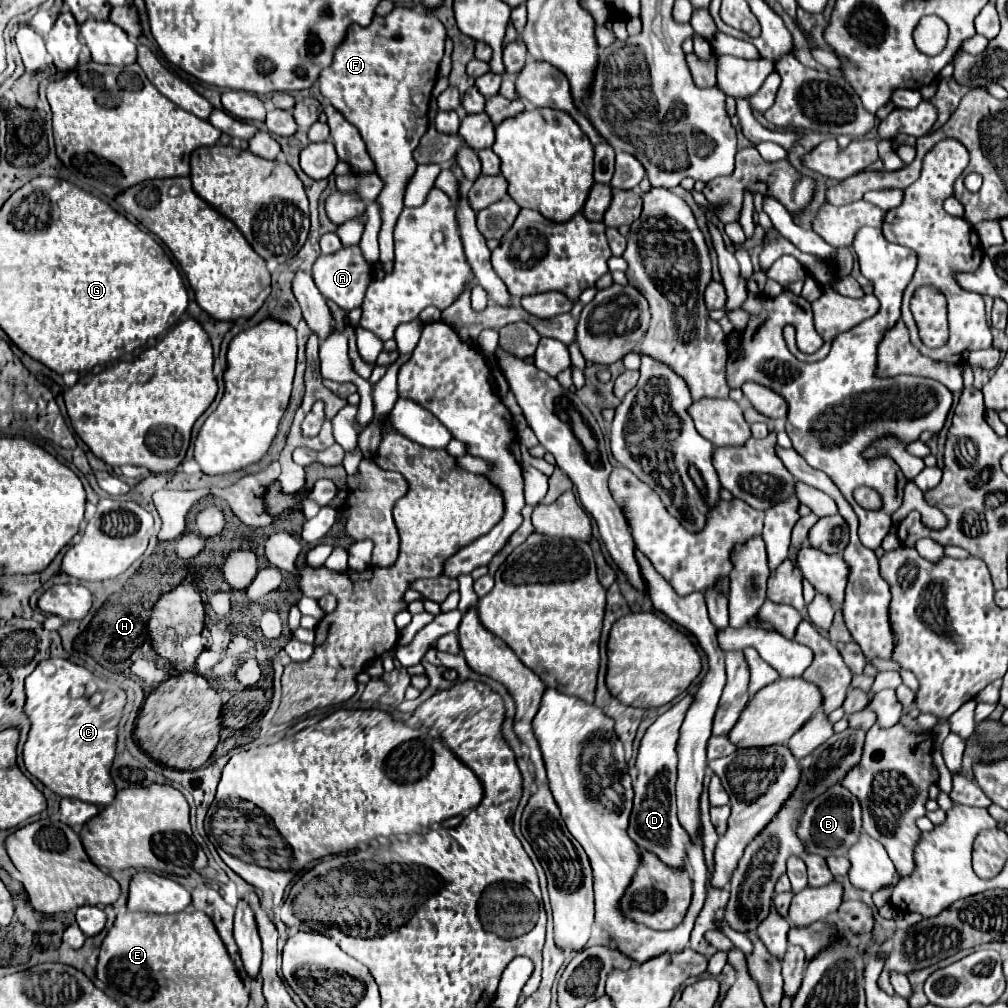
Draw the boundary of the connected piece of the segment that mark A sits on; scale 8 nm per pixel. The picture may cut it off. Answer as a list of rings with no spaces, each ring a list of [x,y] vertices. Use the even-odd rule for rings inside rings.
[[[359,246],[341,248],[341,252],[335,252],[333,256],[319,256],[313,264],[313,280],[319,288],[319,292],[333,300],[337,306],[341,306],[345,312],[351,312],[353,308],[361,306],[365,290],[371,282],[371,266],[365,262]]]

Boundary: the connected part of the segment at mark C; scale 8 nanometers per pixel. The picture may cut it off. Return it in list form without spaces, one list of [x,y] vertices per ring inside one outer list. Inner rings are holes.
[[[49,658],[39,662],[35,672],[25,678],[25,696],[25,714],[31,722],[29,738],[23,746],[23,760],[27,770],[63,798],[79,798],[83,802],[107,806],[115,798],[115,784],[109,770],[115,756],[117,726],[125,708],[125,692],[119,686],[93,676],[83,666],[63,658]]]

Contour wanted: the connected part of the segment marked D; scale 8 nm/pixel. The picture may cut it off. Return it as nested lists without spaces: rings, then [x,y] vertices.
[[[687,694],[681,702],[673,704],[647,728],[637,754],[639,776],[633,784],[635,800],[633,800],[633,816],[629,822],[629,836],[633,836],[633,840],[641,850],[655,852],[665,864],[675,868],[685,864],[685,848],[687,848],[685,832],[681,832],[681,824],[677,824],[677,808],[675,808],[677,740],[679,740],[679,728],[693,700],[695,696]]]

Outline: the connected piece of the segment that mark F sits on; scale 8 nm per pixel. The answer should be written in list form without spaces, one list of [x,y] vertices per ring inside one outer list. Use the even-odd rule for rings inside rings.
[[[395,8],[389,16],[375,16],[369,26],[351,24],[345,40],[335,50],[331,66],[325,68],[319,76],[321,94],[359,130],[373,162],[377,164],[377,174],[385,182],[385,188],[381,196],[377,198],[377,202],[381,204],[381,216],[383,216],[383,226],[379,232],[381,264],[387,274],[393,272],[393,264],[395,264],[393,228],[403,210],[403,194],[405,194],[407,182],[417,168],[413,160],[413,150],[419,146],[421,136],[429,128],[427,110],[429,110],[431,90],[437,82],[439,62],[445,54],[445,40],[447,40],[445,26],[433,14],[417,12],[415,8]]]

